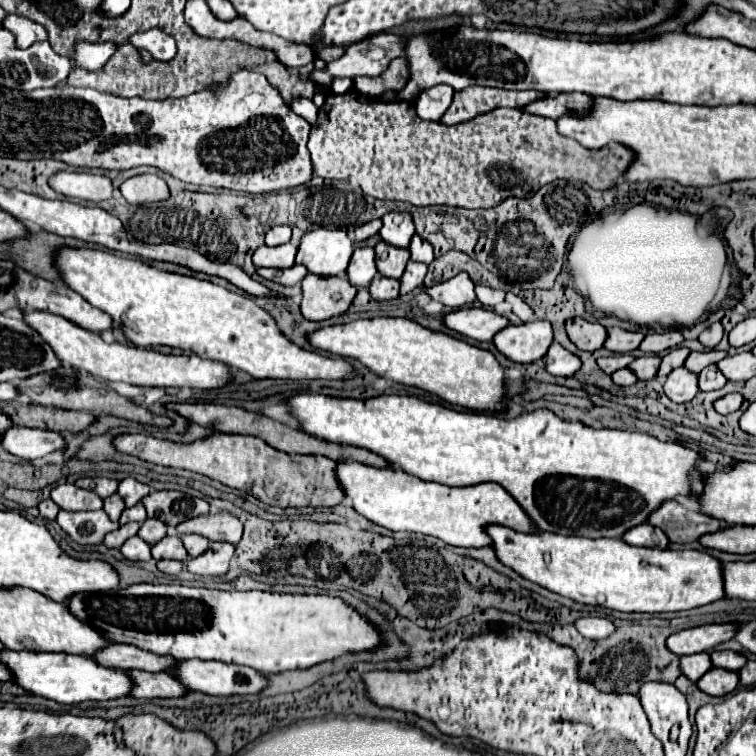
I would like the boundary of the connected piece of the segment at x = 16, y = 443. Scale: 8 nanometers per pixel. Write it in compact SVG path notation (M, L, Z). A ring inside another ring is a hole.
M14 426L14 428L6 430L6 434L2 438L2 446L18 458L26 458L26 460L34 462L52 452L64 452L68 442L58 432Z

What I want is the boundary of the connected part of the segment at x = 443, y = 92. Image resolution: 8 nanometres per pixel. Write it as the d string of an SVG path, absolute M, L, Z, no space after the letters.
M432 86L432 90L424 90L416 100L416 112L422 120L440 120L442 114L448 110L454 90L450 86Z

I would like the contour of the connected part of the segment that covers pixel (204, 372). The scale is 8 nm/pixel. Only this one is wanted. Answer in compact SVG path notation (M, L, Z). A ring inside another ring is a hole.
M26 312L26 322L36 328L36 332L52 346L56 356L70 364L76 370L86 370L92 376L110 380L110 382L126 382L136 386L162 386L162 388L198 388L198 390L216 390L224 388L232 382L232 370L216 360L206 360L196 354L160 354L154 350L124 346L124 344L106 344L98 334L88 332L60 316L48 312Z

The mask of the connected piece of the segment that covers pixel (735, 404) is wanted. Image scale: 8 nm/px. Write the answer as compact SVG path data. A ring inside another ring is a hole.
M726 394L726 396L722 396L722 398L718 398L718 400L714 402L714 408L716 408L720 414L736 412L736 410L740 410L740 406L742 406L740 394Z

